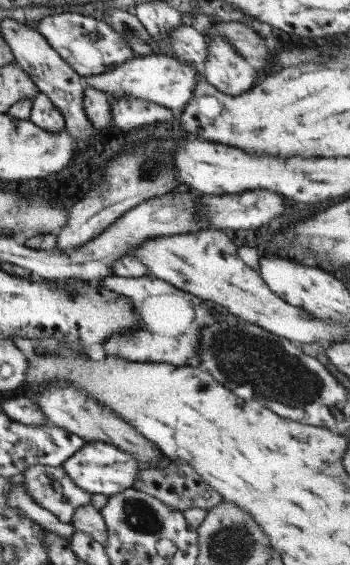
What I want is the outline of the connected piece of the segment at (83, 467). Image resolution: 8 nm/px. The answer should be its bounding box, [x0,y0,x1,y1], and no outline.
[61,440,144,497]

